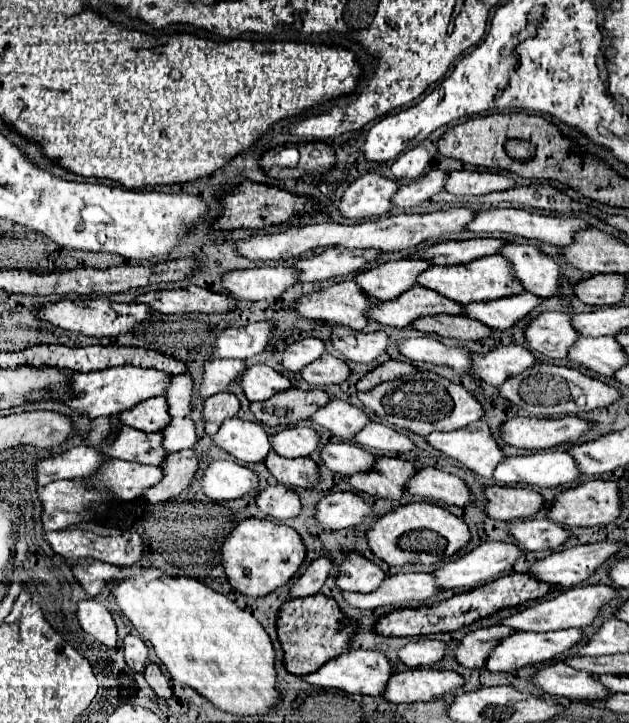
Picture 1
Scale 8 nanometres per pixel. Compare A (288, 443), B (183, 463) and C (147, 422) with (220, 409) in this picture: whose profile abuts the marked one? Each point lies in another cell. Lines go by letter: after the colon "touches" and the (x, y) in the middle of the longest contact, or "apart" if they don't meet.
A: apart
B: apart
C: apart

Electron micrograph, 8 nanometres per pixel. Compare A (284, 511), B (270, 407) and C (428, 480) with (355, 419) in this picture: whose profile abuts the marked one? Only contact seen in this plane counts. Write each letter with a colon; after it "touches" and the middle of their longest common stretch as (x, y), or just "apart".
A: apart
B: touches (319, 409)
C: apart

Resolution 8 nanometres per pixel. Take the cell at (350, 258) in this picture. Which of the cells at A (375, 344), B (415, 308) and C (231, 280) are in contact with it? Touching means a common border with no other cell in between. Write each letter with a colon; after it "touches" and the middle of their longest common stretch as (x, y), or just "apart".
A: apart
B: apart
C: touches (298, 269)

